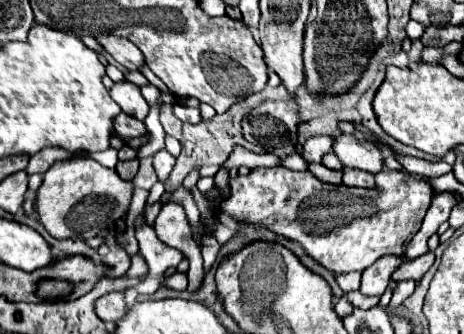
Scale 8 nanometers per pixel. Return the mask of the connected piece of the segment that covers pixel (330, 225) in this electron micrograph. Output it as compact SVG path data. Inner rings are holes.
M282 166L252 168L248 176L230 178L228 186L230 186L228 196L222 196L216 186L204 194L208 202L208 210L214 218L218 214L228 214L238 224L264 226L288 240L300 242L306 254L312 256L330 272L334 272L334 276L352 270L364 270L370 264L374 264L374 260L378 260L380 256L386 256L384 252L390 252L394 256L404 256L404 248L408 246L412 236L420 230L420 224L434 196L428 182L418 180L408 172L396 172L396 170L380 172L380 176L376 176L376 188L372 190L324 184L308 170L292 172Z

